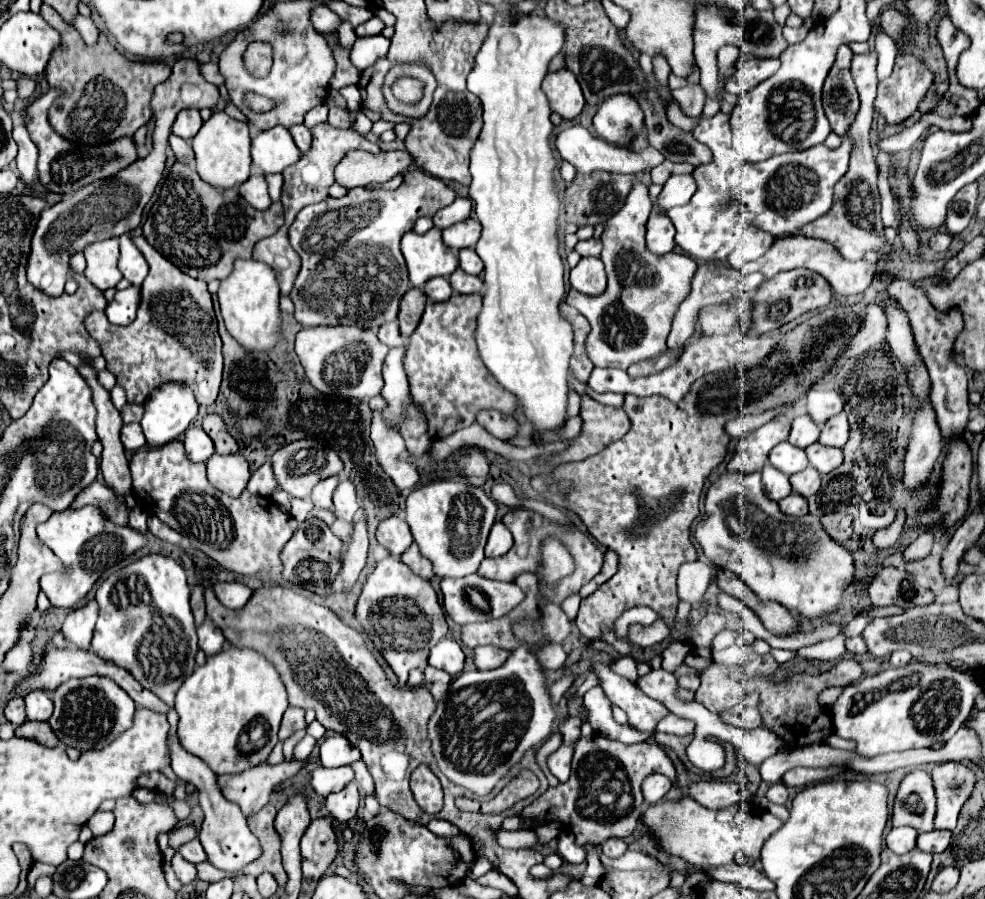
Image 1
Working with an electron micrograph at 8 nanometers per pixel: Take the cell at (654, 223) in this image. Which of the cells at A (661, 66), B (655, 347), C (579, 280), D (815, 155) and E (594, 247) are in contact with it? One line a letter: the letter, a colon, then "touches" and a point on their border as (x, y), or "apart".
A: apart
B: touches (645, 242)
C: apart
D: touches (673, 225)
E: apart

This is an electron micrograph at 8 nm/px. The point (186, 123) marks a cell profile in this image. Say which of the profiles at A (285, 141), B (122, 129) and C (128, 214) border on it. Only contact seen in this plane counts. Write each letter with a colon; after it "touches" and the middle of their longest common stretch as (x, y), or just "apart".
A: apart
B: apart
C: touches (174, 121)

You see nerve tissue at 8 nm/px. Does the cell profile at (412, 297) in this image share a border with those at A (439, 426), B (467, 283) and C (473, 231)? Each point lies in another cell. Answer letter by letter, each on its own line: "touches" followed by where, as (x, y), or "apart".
A: touches (419, 320)
B: apart
C: apart

